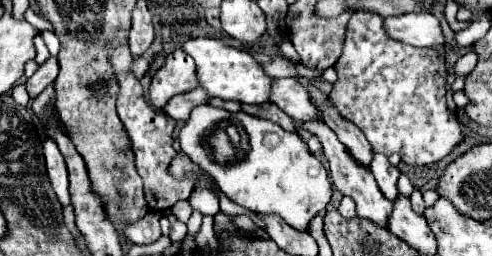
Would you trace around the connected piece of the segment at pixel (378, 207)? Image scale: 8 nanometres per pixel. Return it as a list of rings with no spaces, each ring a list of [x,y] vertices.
[[[315,118],[315,120],[307,120],[307,122],[297,122],[297,126],[303,126],[309,134],[313,134],[313,136],[319,138],[319,142],[323,144],[323,154],[325,154],[325,158],[329,160],[329,174],[331,174],[331,180],[333,180],[335,188],[337,188],[341,194],[351,196],[351,198],[355,200],[355,204],[357,204],[357,214],[363,216],[363,218],[373,220],[375,224],[385,226],[385,224],[387,224],[387,214],[391,212],[391,200],[387,200],[387,198],[383,196],[383,192],[379,192],[379,186],[377,186],[377,182],[375,182],[371,170],[369,170],[367,166],[359,164],[359,162],[349,154],[349,150],[339,142],[337,134],[335,134],[323,120]]]

